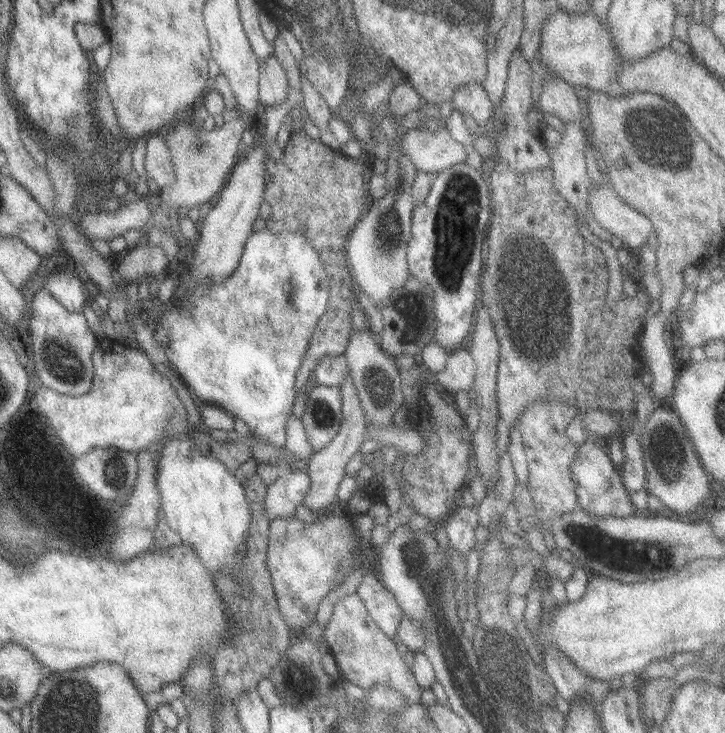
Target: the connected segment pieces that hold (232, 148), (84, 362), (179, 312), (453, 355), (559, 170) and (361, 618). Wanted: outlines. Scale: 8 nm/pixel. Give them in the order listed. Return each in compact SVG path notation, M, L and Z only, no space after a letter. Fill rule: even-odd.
M238 110L237 114L239 119L231 120L225 123L218 121L216 126L208 132L200 133L198 127L187 124L178 124L173 126L169 132L164 136L168 148L169 160L173 169L173 180L169 186L160 188L158 190L158 198L160 198L159 206L163 209L163 212L169 214L171 210L178 210L180 208L193 208L203 205L213 199L220 190L224 187L224 183L228 178L228 175L234 164L239 159L238 145L241 143L241 133L243 132L243 117L244 114L240 114Z
M42 289L31 300L28 331L33 342L33 368L41 386L67 397L86 394L92 379L91 353L96 338L87 327L83 314L65 310Z
M267 228L251 233L243 245L243 253L237 262L237 267L227 279L221 280L221 283L215 283L205 289L195 289L193 292L177 291L172 301L165 307L157 317L152 318L153 323L153 340L163 349L165 363L172 368L181 379L184 386L191 390L204 404L213 406L227 412L234 419L239 419L247 425L248 431L253 438L264 444L269 444L276 449L276 456L279 454L279 448L284 446L285 442L285 425L291 407L295 400L294 376L299 368L302 356L311 339L313 330L317 328L320 316L327 310L327 300L329 298L329 277L323 271L323 264L319 261L316 250L303 238L302 234L294 231L274 232Z
M462 346L453 350L446 358L443 369L430 374L434 383L444 391L468 390L475 376L475 365L471 355Z
M568 122L565 129L560 133L560 141L555 147L546 149L549 155L548 169L552 174L552 185L557 191L557 194L566 200L567 206L574 210L576 220L584 216L588 208L586 203L586 194L588 188L591 186L591 179L585 173L585 161L583 157L583 140L584 135L587 135L587 130L583 130L580 122Z
M355 592L335 602L335 608L324 630L322 637L327 642L327 652L333 656L336 665L345 676L345 681L362 689L371 688L376 684L389 686L401 695L404 704L419 703L422 688L416 683L410 667L403 662L392 638L383 634L383 631L371 620Z

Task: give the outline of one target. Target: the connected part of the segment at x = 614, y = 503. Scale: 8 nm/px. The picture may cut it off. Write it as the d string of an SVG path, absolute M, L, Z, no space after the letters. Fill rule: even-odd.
M585 441L581 445L576 445L576 447L576 457L571 463L571 474L575 483L577 506L590 514L591 517L623 518L633 514L634 508L621 483L622 478L619 470L612 465L604 446Z

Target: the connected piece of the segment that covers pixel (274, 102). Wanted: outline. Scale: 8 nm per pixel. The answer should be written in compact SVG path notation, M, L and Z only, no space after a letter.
M273 54L259 64L258 102L262 105L273 107L281 104L288 93L287 84L285 73Z

